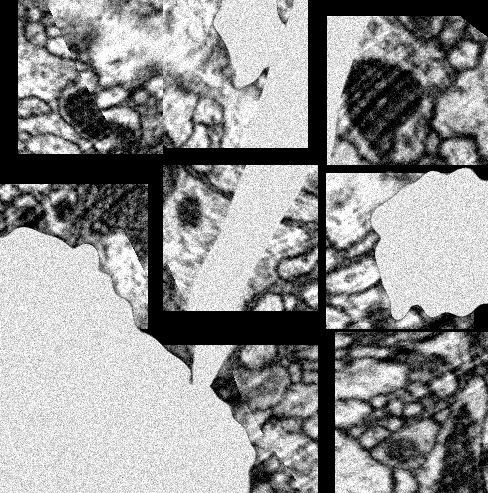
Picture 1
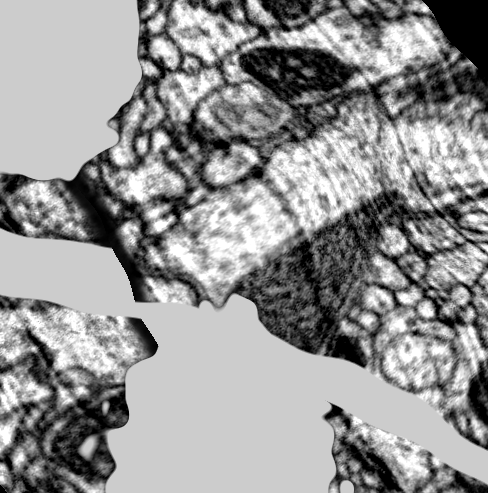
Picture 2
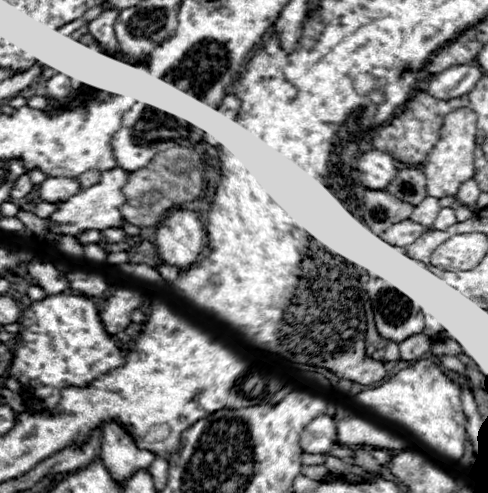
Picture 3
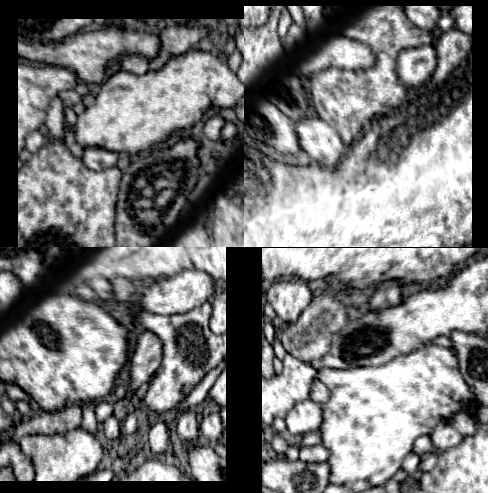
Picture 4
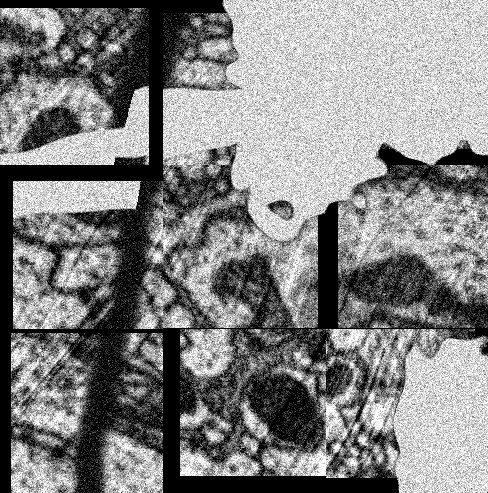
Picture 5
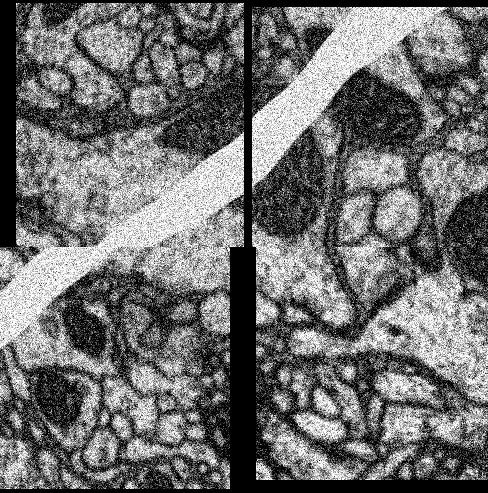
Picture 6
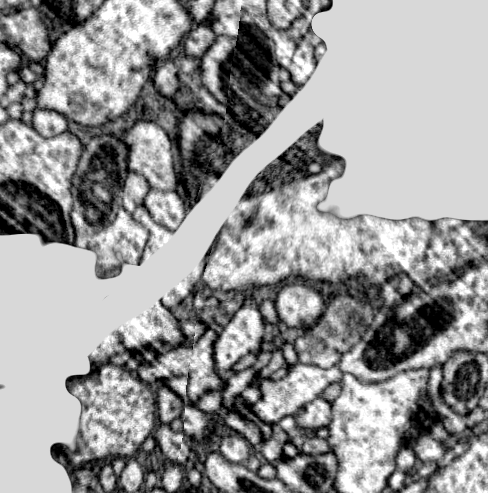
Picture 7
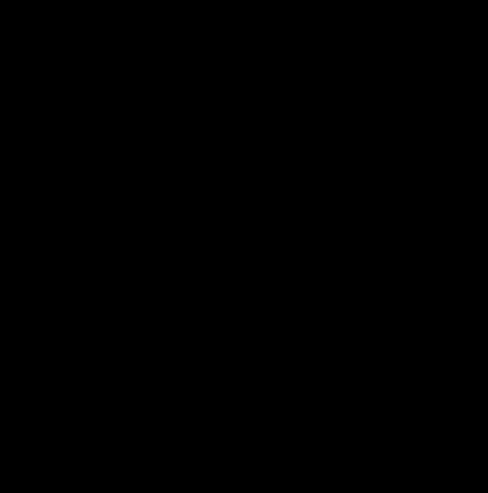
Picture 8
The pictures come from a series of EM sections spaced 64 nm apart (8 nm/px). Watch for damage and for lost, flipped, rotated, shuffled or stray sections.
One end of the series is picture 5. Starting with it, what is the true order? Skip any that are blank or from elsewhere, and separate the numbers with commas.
5, 4, 1, 7, 3, 2, 6

